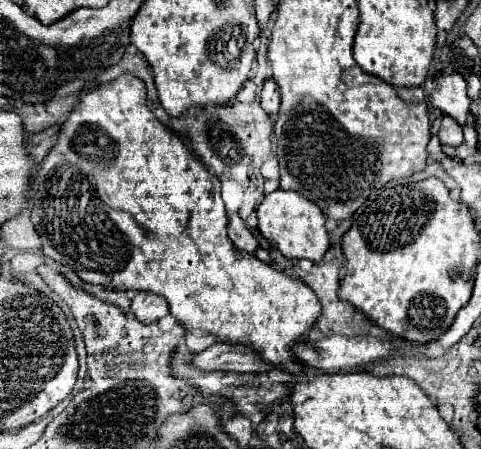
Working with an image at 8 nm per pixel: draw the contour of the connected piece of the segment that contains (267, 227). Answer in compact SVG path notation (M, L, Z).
M276 190L272 194L266 194L256 214L258 214L260 234L286 258L294 258L294 260L308 258L318 264L330 248L330 236L326 230L326 214L314 202L310 202L298 192Z

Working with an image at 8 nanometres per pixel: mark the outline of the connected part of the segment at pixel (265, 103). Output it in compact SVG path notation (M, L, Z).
M270 78L270 80L264 82L262 108L264 108L268 114L276 114L276 112L278 112L278 106L280 106L280 90L278 90L278 84Z

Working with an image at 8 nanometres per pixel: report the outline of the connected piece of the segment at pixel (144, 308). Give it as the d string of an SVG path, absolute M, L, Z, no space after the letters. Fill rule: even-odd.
M136 292L132 298L132 314L146 324L158 322L168 314L168 302L162 296L150 292Z

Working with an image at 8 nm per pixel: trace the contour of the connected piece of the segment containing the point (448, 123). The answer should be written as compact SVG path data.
M444 116L444 118L442 118L442 126L440 126L440 130L438 130L438 138L440 138L442 144L456 148L456 146L460 146L460 144L464 142L462 126L460 126L454 118Z

